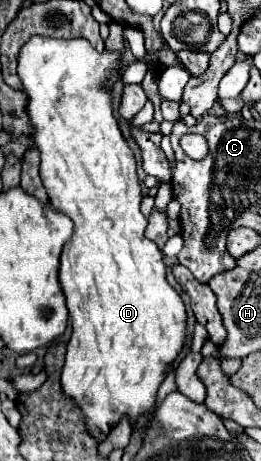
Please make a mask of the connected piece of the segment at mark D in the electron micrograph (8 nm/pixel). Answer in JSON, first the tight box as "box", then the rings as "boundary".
{"box":[18,35,188,443],"boundary":[[[42,35],[32,37],[20,49],[20,55],[18,55],[18,75],[20,75],[22,83],[24,83],[24,93],[28,95],[28,115],[30,115],[32,125],[34,125],[34,143],[38,145],[40,159],[42,159],[42,163],[40,163],[40,177],[42,177],[42,183],[44,183],[44,187],[48,191],[50,205],[56,211],[60,211],[64,215],[70,215],[70,219],[74,223],[72,241],[66,243],[64,249],[62,249],[60,275],[58,275],[62,293],[66,297],[66,307],[68,307],[68,313],[70,313],[70,323],[72,323],[72,337],[70,337],[70,343],[68,343],[66,365],[64,365],[64,371],[62,371],[62,391],[66,393],[66,397],[76,401],[78,409],[84,415],[84,423],[86,423],[88,431],[92,433],[92,437],[98,443],[108,439],[110,431],[120,423],[122,417],[128,417],[132,427],[138,427],[138,417],[142,417],[142,415],[146,415],[148,421],[152,419],[154,407],[156,407],[158,387],[164,381],[166,369],[174,363],[174,359],[182,351],[182,347],[186,343],[186,335],[188,335],[184,301],[174,291],[174,287],[166,281],[166,269],[164,269],[164,263],[162,263],[164,255],[162,255],[162,251],[158,249],[158,245],[154,241],[144,237],[144,229],[146,229],[148,221],[146,221],[146,217],[140,211],[142,185],[140,185],[138,175],[136,175],[136,159],[134,159],[130,147],[126,145],[126,141],[124,141],[124,137],[122,137],[122,133],[118,129],[116,117],[112,113],[112,93],[102,89],[102,85],[106,85],[106,71],[114,69],[116,63],[118,63],[118,53],[110,53],[110,51],[98,53],[86,39],[52,39],[52,37],[42,37]]]}

